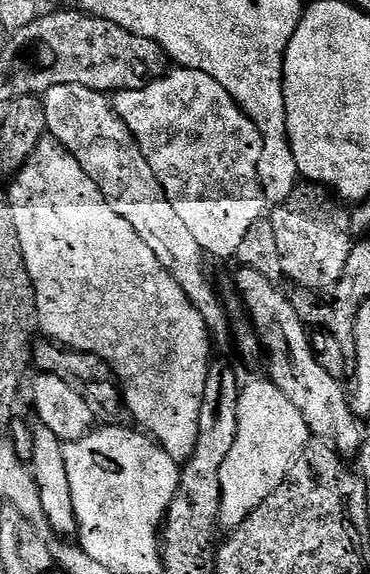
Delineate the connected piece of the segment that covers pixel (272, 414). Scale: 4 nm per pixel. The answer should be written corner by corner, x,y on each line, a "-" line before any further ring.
264,377
258,383
246,382
239,397
239,433
219,473
220,526
232,529
243,525
246,517
255,513
255,509
259,509
259,505
285,483
291,465
295,465
310,441
309,426
303,421
303,413
283,397
272,381

